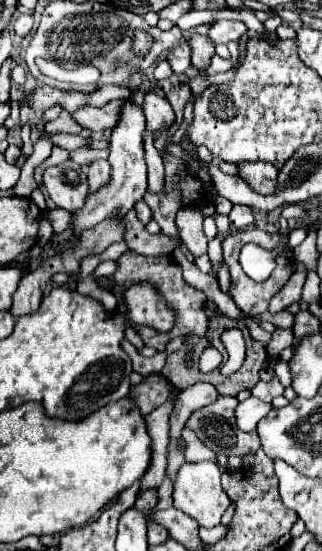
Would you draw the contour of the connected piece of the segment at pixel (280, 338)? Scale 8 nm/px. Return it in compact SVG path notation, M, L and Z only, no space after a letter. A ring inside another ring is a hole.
M276 328L276 332L272 334L272 342L268 344L268 352L270 352L270 356L278 356L284 348L292 346L292 342L294 342L294 334L292 334L292 330Z

